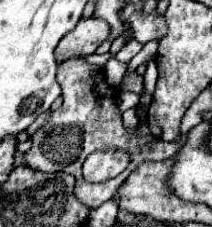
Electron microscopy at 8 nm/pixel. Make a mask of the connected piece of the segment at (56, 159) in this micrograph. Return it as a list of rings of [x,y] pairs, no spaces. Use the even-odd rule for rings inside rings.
[[[68,59],[58,67],[56,77],[58,77],[58,83],[64,93],[64,103],[60,109],[50,111],[48,121],[42,127],[38,127],[38,131],[32,135],[32,147],[24,153],[24,159],[30,169],[40,169],[44,173],[64,171],[64,173],[74,175],[74,179],[76,179],[74,193],[78,195],[78,201],[82,201],[86,207],[96,209],[104,201],[108,201],[140,163],[170,159],[174,155],[174,151],[178,151],[184,145],[186,137],[182,137],[182,135],[178,142],[166,142],[158,137],[152,137],[152,135],[140,135],[138,127],[128,131],[122,123],[122,113],[116,103],[116,89],[112,85],[108,85],[104,67],[90,65],[84,59]],[[76,131],[82,131],[82,141],[78,147],[76,147]],[[110,147],[130,151],[130,155],[132,155],[130,167],[122,175],[102,181],[102,183],[84,181],[84,177],[82,177],[84,159],[94,149],[110,149]]]

